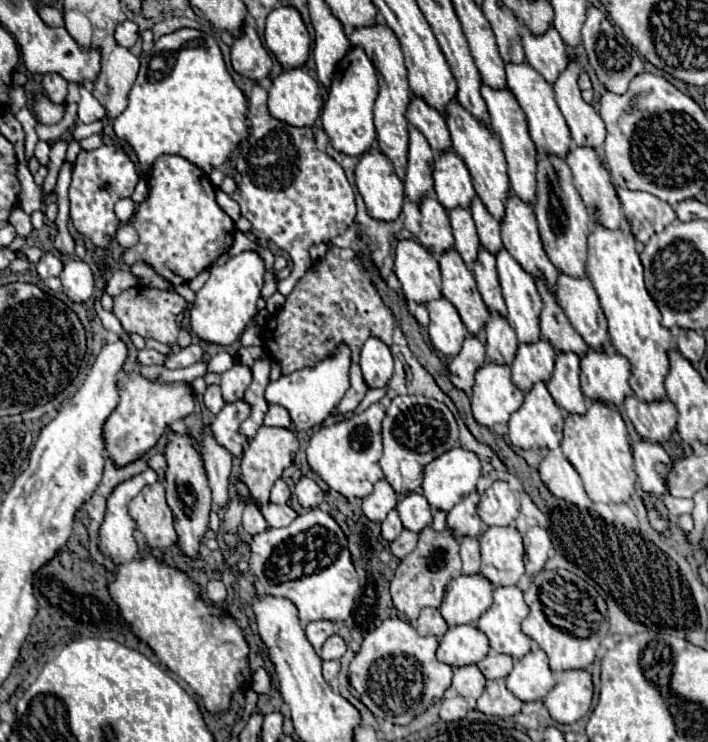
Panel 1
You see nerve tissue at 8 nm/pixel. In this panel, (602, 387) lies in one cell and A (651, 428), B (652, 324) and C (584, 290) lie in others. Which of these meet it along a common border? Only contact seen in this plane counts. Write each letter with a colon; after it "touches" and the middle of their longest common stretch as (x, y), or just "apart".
A: touches (624, 400)
B: touches (629, 365)
C: touches (599, 350)

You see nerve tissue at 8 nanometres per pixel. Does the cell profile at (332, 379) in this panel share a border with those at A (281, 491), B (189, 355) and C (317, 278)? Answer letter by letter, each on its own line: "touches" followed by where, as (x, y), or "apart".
A: apart
B: apart
C: touches (324, 359)

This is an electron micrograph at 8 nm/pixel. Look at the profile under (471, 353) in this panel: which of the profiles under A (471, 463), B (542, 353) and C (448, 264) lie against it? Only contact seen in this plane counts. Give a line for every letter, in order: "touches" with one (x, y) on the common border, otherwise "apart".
A: apart
B: apart
C: touches (474, 336)

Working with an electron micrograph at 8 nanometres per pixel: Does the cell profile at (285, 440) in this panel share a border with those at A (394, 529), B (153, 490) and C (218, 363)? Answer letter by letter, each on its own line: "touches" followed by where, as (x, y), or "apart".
A: apart
B: apart
C: apart

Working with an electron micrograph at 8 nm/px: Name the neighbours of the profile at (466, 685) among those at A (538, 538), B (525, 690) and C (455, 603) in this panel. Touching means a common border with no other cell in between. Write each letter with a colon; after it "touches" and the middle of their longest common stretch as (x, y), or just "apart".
A: apart
B: apart
C: apart

